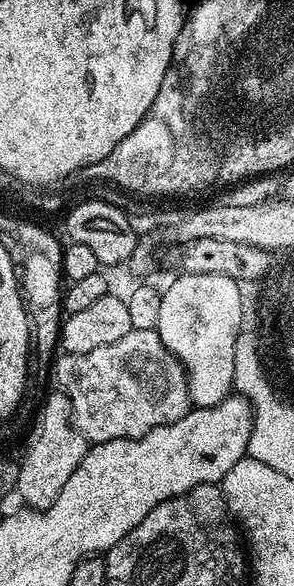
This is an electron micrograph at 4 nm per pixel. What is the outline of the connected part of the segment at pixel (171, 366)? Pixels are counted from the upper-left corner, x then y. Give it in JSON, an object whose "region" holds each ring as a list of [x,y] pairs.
{"region":[[[132,329],[122,335],[118,343],[106,343],[106,347],[98,347],[89,353],[61,352],[54,361],[55,379],[72,404],[73,425],[89,443],[141,437],[154,427],[182,419],[193,408],[188,394],[188,375],[155,329]]]}

